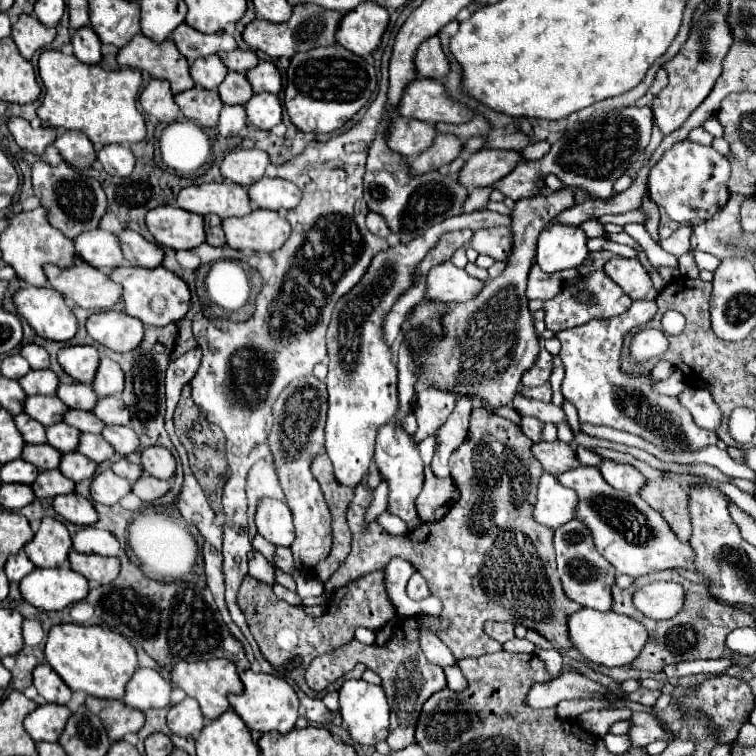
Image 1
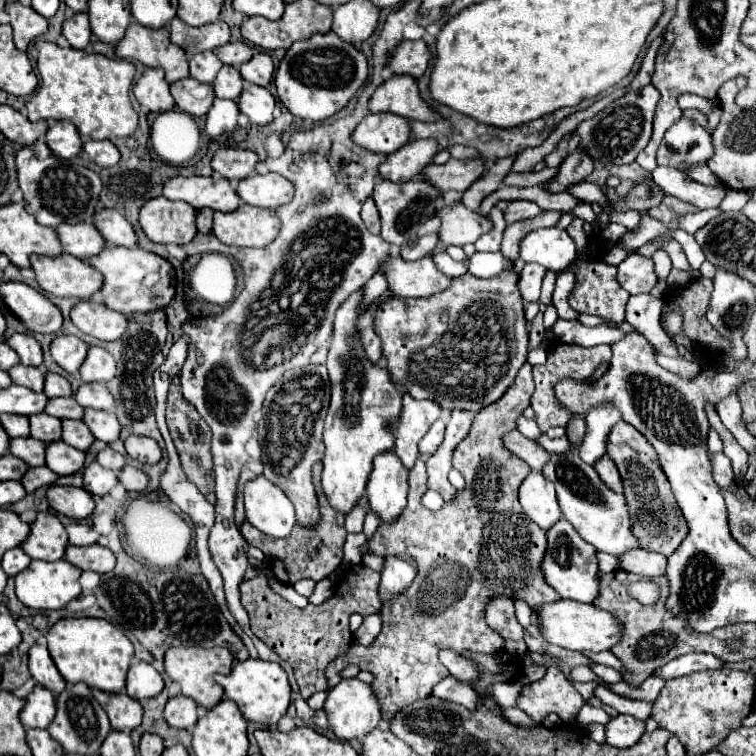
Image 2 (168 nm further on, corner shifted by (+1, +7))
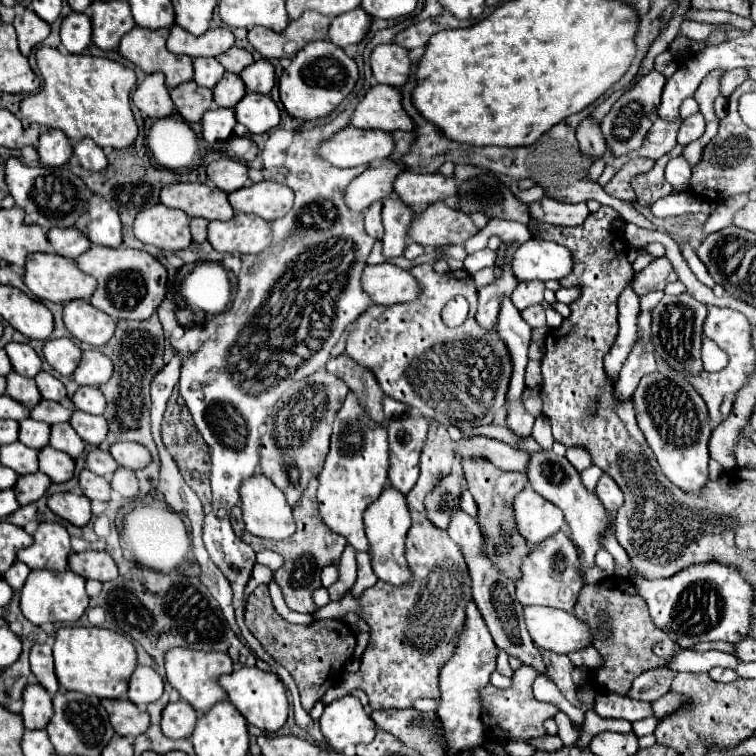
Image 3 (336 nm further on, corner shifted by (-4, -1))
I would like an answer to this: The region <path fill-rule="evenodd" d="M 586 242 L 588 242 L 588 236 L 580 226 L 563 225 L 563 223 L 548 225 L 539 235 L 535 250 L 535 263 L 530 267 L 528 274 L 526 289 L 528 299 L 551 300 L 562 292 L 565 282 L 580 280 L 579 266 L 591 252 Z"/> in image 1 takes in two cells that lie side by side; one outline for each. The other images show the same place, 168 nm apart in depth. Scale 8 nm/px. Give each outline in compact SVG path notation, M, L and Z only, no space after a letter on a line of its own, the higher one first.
M551 223L539 235L535 263L545 274L579 269L591 252L586 242L588 236L580 226Z
M534 263L528 274L526 296L528 299L538 301L551 300L562 292L565 282L577 279L581 279L578 269L566 269L554 274L545 274L540 266Z

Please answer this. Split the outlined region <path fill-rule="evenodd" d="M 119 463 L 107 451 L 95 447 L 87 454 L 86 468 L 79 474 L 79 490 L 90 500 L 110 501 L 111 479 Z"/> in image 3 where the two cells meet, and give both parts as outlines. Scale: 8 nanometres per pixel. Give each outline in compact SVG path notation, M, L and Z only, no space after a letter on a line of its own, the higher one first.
M95 447L87 454L86 468L92 473L96 473L106 480L111 480L115 471L119 469L119 463L107 451L102 451Z
M84 468L79 475L79 490L81 494L84 494L90 500L102 502L111 500L111 480L106 480L105 477L92 473L87 468Z

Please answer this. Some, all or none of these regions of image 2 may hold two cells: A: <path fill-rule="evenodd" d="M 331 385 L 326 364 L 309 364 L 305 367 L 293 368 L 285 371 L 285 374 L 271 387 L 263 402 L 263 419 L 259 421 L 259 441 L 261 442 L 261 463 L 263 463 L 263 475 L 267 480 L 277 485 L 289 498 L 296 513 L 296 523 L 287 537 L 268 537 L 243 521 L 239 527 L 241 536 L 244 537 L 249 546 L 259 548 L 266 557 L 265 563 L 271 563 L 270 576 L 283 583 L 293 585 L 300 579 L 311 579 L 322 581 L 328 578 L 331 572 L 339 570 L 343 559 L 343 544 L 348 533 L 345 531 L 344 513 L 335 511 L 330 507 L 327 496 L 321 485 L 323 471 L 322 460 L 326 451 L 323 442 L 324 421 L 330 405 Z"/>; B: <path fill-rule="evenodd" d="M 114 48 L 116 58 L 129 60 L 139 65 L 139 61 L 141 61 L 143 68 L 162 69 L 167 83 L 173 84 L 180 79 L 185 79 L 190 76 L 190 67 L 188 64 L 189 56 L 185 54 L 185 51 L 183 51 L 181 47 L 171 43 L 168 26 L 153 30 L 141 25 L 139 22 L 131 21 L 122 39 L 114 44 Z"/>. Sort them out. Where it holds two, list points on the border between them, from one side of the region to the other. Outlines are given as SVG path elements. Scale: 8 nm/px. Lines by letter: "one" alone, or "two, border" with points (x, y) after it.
A: two, border (321, 462), (316, 461), (311, 466), (311, 481), (319, 518), (311, 526), (296, 522)
B: one

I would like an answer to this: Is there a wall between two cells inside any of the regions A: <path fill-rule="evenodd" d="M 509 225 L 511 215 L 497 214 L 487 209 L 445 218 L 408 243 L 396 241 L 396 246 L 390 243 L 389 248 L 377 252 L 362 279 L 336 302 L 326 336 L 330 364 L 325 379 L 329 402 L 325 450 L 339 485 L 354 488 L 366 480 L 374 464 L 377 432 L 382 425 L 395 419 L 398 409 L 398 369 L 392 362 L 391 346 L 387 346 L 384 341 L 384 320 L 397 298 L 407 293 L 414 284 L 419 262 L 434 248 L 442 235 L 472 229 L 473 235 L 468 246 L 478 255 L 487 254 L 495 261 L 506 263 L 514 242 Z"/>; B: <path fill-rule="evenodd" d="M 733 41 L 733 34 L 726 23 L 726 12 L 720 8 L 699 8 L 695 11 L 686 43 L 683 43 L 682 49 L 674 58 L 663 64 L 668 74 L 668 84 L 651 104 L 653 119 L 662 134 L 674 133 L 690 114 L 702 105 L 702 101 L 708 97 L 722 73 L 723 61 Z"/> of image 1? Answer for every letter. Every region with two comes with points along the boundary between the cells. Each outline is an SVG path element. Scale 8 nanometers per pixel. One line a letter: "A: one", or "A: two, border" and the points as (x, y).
A: two, border (508, 226), (495, 225), (473, 231)
B: one

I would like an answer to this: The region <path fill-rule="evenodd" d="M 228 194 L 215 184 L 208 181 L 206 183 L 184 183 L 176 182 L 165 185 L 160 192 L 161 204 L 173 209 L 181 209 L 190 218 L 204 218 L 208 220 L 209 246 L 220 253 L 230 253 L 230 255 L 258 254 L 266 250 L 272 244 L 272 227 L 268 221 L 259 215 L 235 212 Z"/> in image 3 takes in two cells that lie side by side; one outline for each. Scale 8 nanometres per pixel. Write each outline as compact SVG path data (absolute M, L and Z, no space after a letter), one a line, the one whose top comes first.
M176 182L165 185L160 192L161 204L173 209L181 209L190 218L228 221L235 215L228 200L228 194L215 184Z
M235 212L228 221L208 224L207 242L220 253L258 254L272 244L272 227L259 215Z

